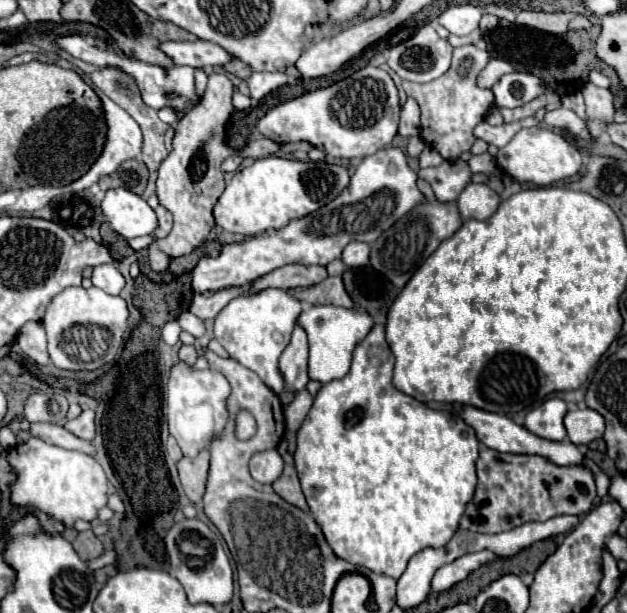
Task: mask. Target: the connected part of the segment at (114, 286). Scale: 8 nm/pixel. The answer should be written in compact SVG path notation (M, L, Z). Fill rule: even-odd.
M102 264L102 266L94 268L92 284L98 286L98 288L102 288L108 294L120 294L120 290L124 288L126 280L120 274L120 270L118 270L116 264Z

